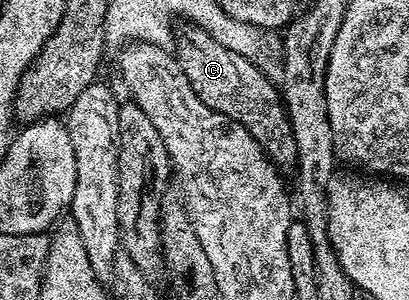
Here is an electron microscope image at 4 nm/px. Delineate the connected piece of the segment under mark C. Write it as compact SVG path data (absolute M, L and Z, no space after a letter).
M193 24L181 26L184 27L181 30L179 27L174 34L174 57L179 62L186 80L190 80L190 88L194 88L194 92L198 92L198 100L202 100L202 104L214 108L214 112L225 114L233 124L246 128L246 132L250 132L250 136L254 136L256 143L262 147L265 154L272 159L277 167L291 167L296 161L294 132L278 86L268 80L263 69L256 66L252 60L222 47L218 41L214 40L213 36L208 35L200 26Z

